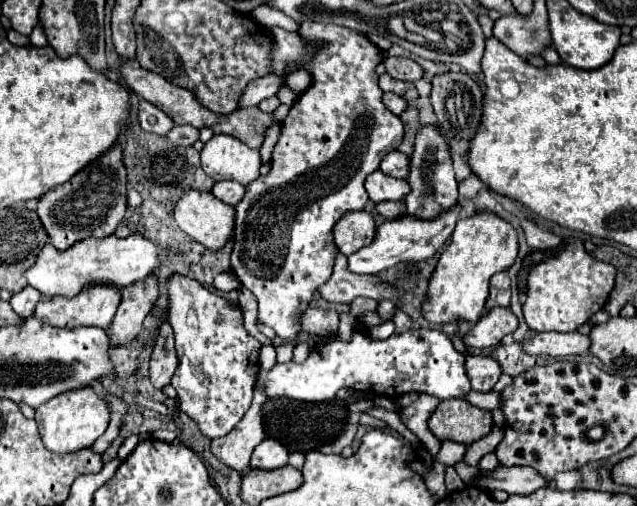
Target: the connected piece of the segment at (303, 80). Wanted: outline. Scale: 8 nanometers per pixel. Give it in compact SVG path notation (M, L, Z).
M297 70L297 72L293 72L287 80L289 80L289 86L293 86L293 90L297 90L297 94L303 92L303 90L307 90L309 84L313 82L311 74L309 74L309 72L305 74L305 70Z

